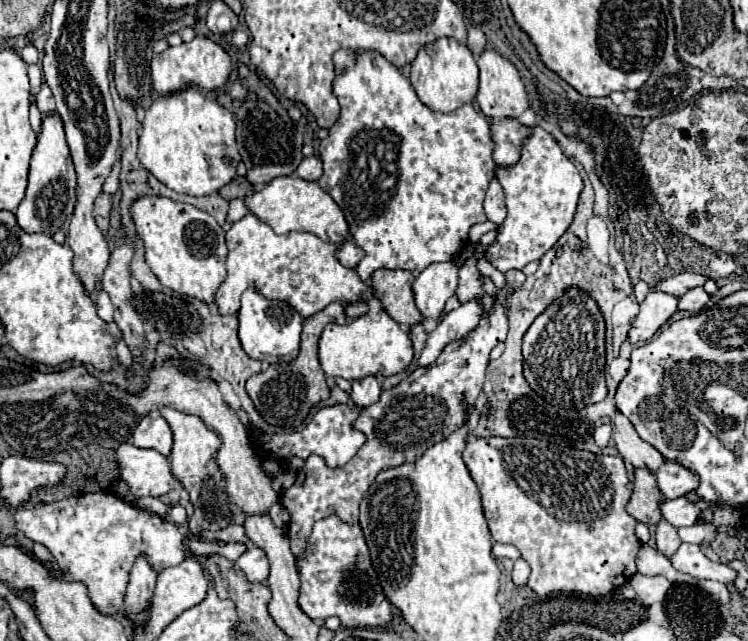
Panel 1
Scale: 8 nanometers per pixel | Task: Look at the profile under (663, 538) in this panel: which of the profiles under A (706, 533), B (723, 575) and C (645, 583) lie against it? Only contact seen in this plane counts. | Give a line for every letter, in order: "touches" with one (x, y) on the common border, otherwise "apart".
A: touches (679, 536)
B: touches (676, 551)
C: apart

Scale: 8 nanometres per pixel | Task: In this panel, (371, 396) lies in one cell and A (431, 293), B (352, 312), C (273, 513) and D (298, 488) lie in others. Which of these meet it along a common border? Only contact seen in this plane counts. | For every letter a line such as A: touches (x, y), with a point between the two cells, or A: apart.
A: apart
B: apart
C: apart
D: touches (375, 402)

